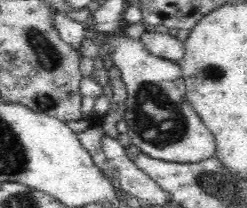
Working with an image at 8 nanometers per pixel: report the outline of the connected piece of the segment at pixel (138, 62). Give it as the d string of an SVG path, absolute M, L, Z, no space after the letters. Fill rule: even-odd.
M117 32L112 37L105 37L103 34L102 36L102 39L96 41L84 37L78 53L81 57L92 58L94 62L97 59L104 60L104 57L110 56L116 67L121 69L123 83L127 89L127 108L124 120L129 127L127 134L130 136L132 145L150 157L172 163L196 163L212 156L212 153L215 152L215 139L212 139L212 133L208 133L205 123L188 103L186 84L180 65L152 55L141 41L136 41L124 33Z

